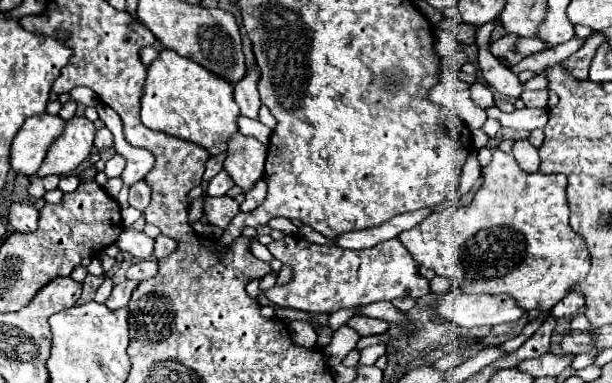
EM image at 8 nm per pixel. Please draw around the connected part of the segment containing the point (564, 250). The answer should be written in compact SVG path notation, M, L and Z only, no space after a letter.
M494 148L492 162L482 168L482 186L468 206L444 208L432 212L418 226L402 232L398 238L410 250L414 260L432 268L438 276L452 280L468 294L508 294L516 304L530 310L552 310L568 290L578 286L590 266L590 254L584 238L568 224L568 200L564 174L524 172L512 154Z

